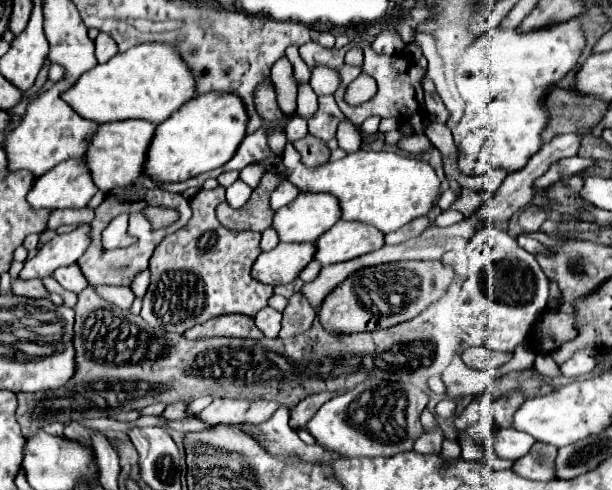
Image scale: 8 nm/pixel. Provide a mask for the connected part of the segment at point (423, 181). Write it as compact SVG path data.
M298 116L290 119L285 128L287 144L282 156L282 164L286 166L290 180L302 192L330 192L340 200L342 218L344 220L360 220L380 228L384 234L394 232L414 218L428 216L434 208L434 200L440 194L440 180L434 168L416 158L404 156L400 152L380 150L380 152L366 152L358 150L348 154L332 164L322 164L318 168L308 168L300 162L298 152L292 143L308 134L307 122Z

